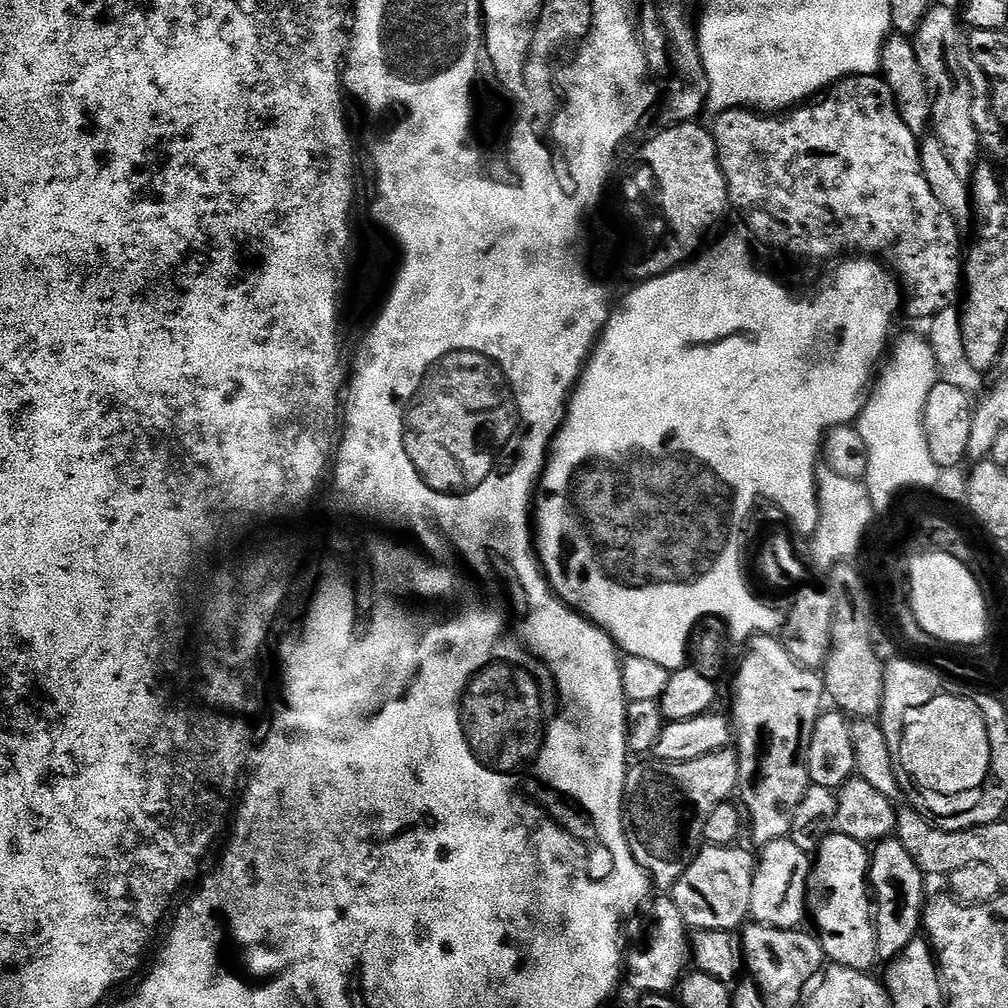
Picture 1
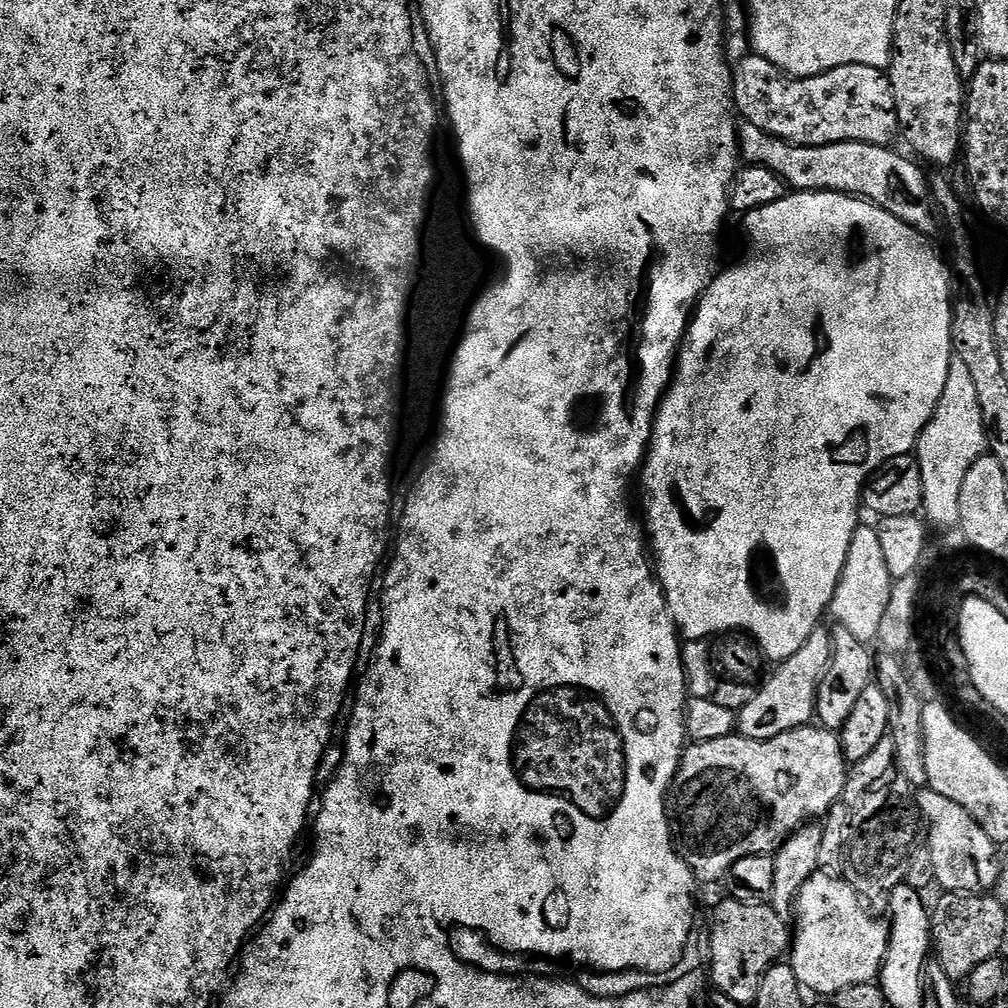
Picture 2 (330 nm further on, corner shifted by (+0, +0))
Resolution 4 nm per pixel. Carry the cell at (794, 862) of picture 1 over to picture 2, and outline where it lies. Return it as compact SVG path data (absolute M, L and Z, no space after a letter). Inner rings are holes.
M821 870L802 886L796 899L794 935L790 940L790 963L801 989L828 998L855 984L873 983L879 977L888 949L889 930L885 921L883 924L872 920L865 901L852 885L834 875Z

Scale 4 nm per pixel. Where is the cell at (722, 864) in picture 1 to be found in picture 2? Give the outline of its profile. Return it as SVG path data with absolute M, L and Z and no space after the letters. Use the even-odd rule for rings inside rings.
M727 898L716 909L712 912L712 933L708 936L708 948L712 951L712 980L710 976L710 984L715 991L720 992L726 998L730 998L730 1002L738 1002L742 1006L752 1006L755 1005L756 999L758 998L758 988L762 986L762 978L771 968L775 966L776 963L781 959L780 956L789 951L790 948L790 928L789 925L782 919L779 914L777 914L774 909L772 909L771 903L768 902L753 902L747 904L741 900L735 898Z

